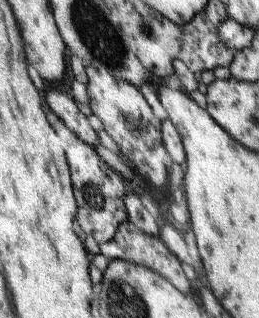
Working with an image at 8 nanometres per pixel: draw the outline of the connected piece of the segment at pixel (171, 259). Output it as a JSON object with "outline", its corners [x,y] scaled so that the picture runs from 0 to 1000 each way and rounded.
{"outline":[[[502,692],[463,714],[463,733],[452,736],[452,745],[436,758],[394,767],[390,783],[398,783],[390,796],[429,821],[483,818],[552,830],[595,846],[606,858],[633,865],[645,877],[656,877],[703,918],[714,918],[722,928],[737,921],[737,903],[745,896],[737,896],[730,865],[714,858],[714,840],[707,840],[699,814],[653,783],[653,770],[618,742],[571,736]]]}

